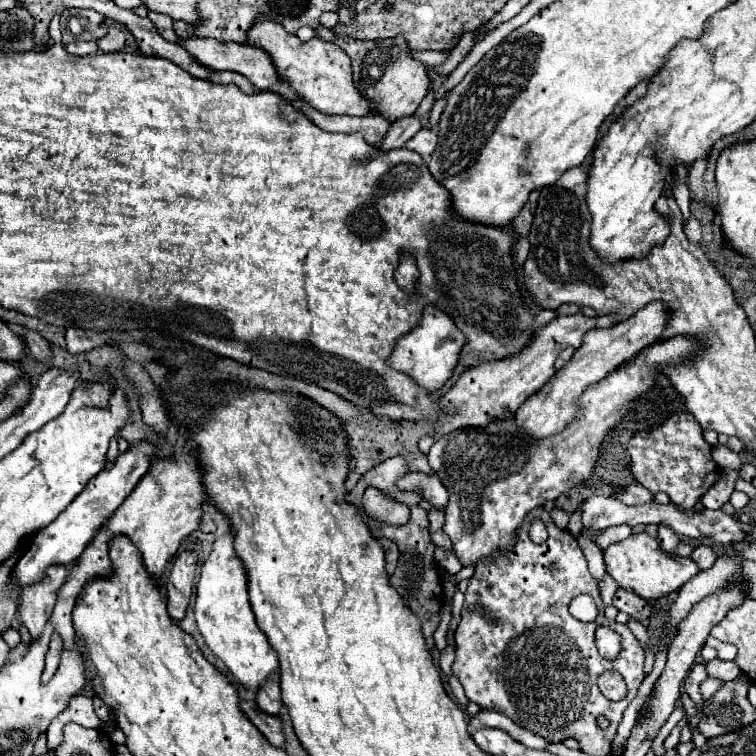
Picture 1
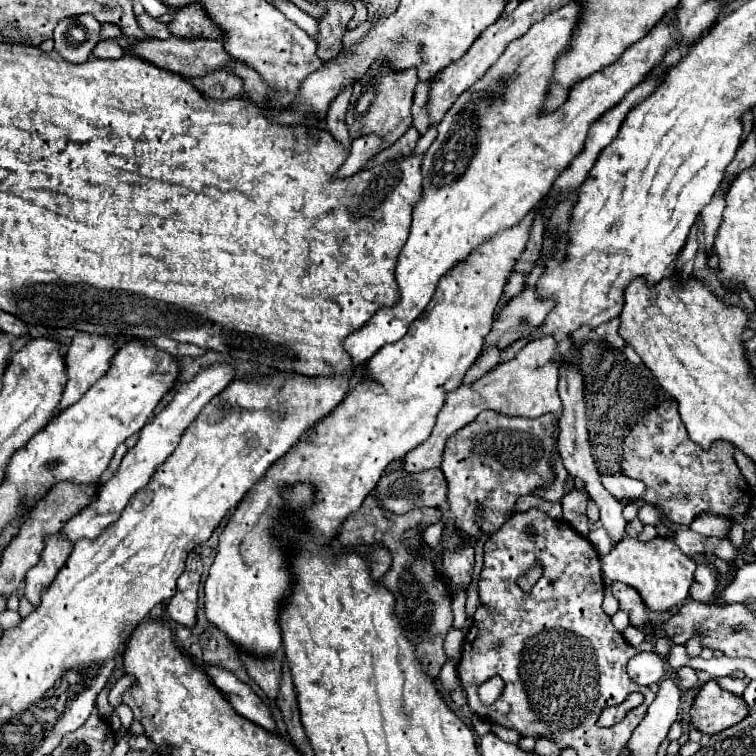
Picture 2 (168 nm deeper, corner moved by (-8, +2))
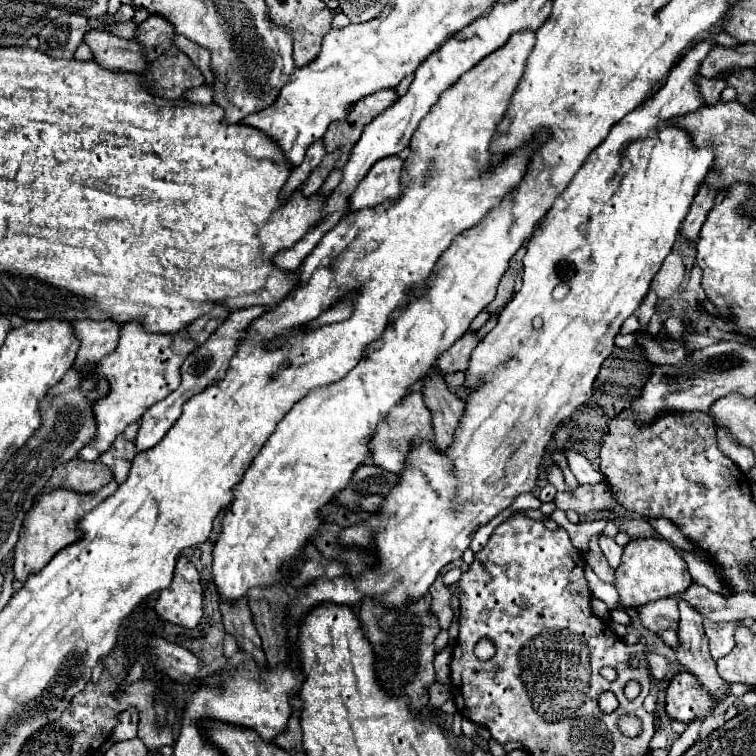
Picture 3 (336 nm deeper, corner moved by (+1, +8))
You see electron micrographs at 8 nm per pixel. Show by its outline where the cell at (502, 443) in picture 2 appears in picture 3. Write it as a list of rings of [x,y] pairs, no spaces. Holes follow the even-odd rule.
[[[430,371],[424,381],[426,387],[422,393],[426,393],[424,399],[430,411],[434,411],[434,429],[436,429],[434,445],[438,451],[446,451],[454,443],[454,435],[464,415],[466,403],[446,389],[444,379],[436,371]]]

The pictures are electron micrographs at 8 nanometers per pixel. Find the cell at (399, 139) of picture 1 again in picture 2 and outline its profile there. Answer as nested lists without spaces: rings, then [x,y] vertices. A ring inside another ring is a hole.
[[[367,135],[367,137],[355,139],[351,149],[349,149],[349,155],[347,155],[345,163],[339,167],[335,177],[345,179],[345,177],[351,177],[357,171],[361,171],[361,167],[379,151],[379,145],[381,145],[381,139],[375,137],[375,135]]]

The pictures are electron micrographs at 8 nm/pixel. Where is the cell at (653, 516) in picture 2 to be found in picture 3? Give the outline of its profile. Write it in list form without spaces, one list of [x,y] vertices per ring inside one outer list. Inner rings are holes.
[[[558,465],[548,469],[548,481],[556,487],[556,507],[558,509],[572,509],[578,515],[590,513],[590,511],[600,511],[600,509],[612,509],[618,505],[618,497],[614,495],[612,487],[608,483],[598,483],[598,485],[578,485],[576,489],[570,489],[564,481],[564,475]]]

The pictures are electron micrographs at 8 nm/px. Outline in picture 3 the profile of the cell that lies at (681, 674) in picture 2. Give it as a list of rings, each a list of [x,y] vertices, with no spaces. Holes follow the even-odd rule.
[[[648,651],[648,653],[646,653],[646,659],[648,659],[650,673],[652,673],[656,679],[664,679],[664,677],[668,675],[668,671],[670,671],[670,663],[668,663],[666,657]]]

